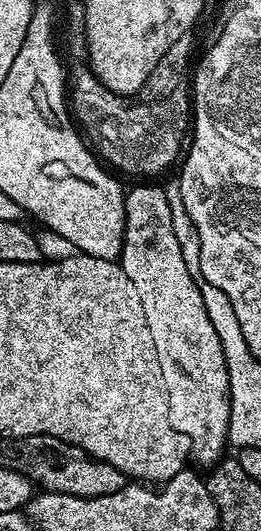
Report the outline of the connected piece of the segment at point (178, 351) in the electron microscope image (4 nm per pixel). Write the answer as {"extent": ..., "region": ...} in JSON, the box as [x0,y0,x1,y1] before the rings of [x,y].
{"extent":[120,183,230,467],"region":[[[138,183],[134,190],[126,193],[126,230],[120,264],[124,275],[132,279],[132,287],[136,287],[140,303],[144,303],[144,319],[148,319],[148,331],[152,331],[152,343],[156,343],[156,359],[160,359],[160,375],[164,375],[164,387],[168,391],[172,427],[190,441],[190,455],[195,466],[213,467],[223,460],[225,453],[222,452],[228,449],[230,384],[224,347],[220,343],[220,335],[216,335],[216,327],[212,327],[212,319],[208,319],[200,287],[188,271],[188,263],[184,263],[184,251],[180,251],[180,239],[176,239],[166,190],[161,184],[154,184],[158,183]]]}

